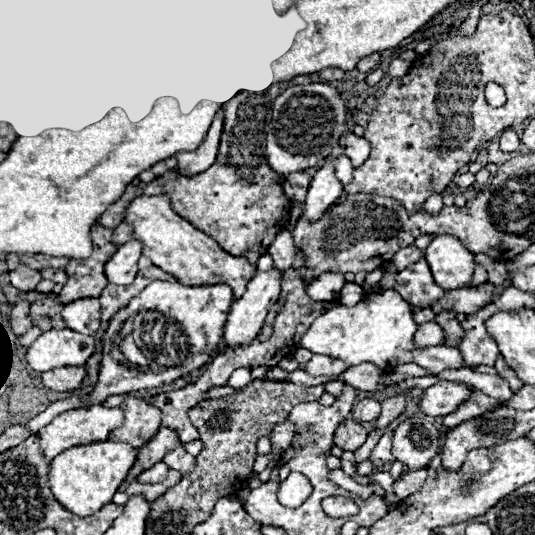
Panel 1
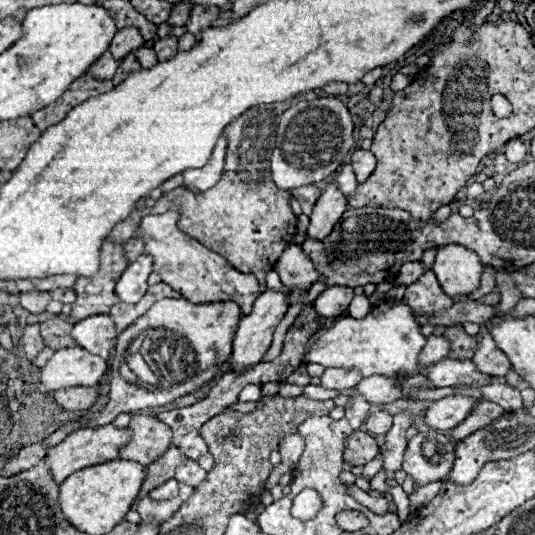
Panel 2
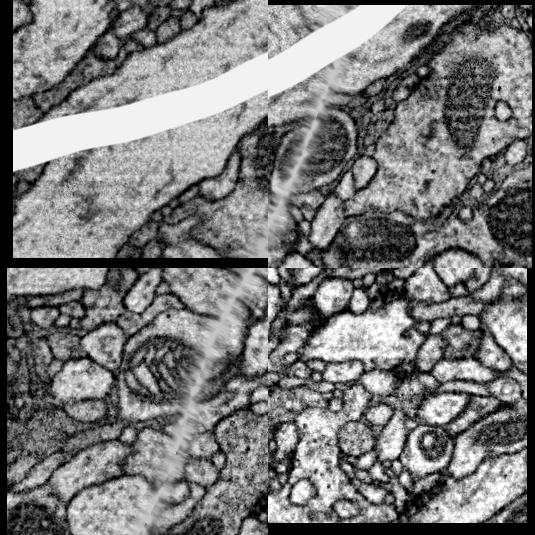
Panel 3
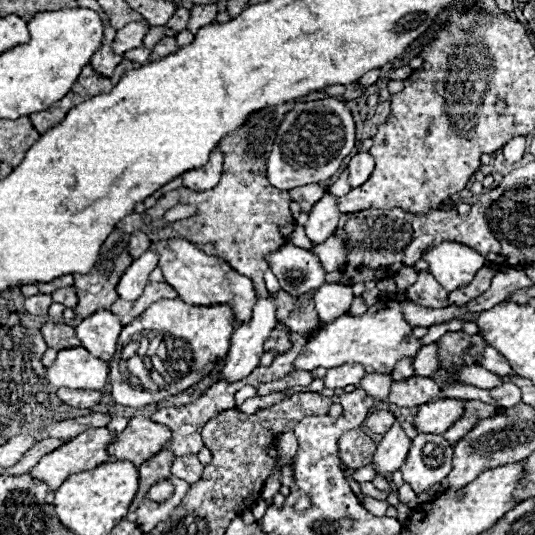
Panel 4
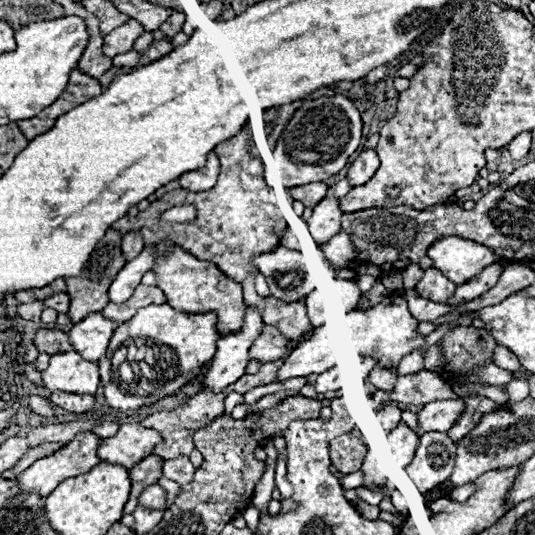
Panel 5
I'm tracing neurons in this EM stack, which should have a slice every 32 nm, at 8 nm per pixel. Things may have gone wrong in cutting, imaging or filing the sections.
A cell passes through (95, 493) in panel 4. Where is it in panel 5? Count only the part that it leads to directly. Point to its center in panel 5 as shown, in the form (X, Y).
(83, 508)

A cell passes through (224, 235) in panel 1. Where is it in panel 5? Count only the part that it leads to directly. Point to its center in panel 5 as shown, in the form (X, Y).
(240, 217)

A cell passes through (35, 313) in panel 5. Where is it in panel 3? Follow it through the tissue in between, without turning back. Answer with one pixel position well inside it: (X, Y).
(44, 317)

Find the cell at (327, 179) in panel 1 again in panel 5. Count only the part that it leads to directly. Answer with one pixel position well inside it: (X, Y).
(326, 222)

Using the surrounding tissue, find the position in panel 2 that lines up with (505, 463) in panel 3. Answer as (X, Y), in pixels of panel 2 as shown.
(506, 470)

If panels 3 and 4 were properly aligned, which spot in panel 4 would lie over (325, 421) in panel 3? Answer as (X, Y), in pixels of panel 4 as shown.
(326, 430)

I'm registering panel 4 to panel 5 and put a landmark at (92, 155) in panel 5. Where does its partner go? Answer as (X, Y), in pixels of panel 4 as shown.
(100, 151)

